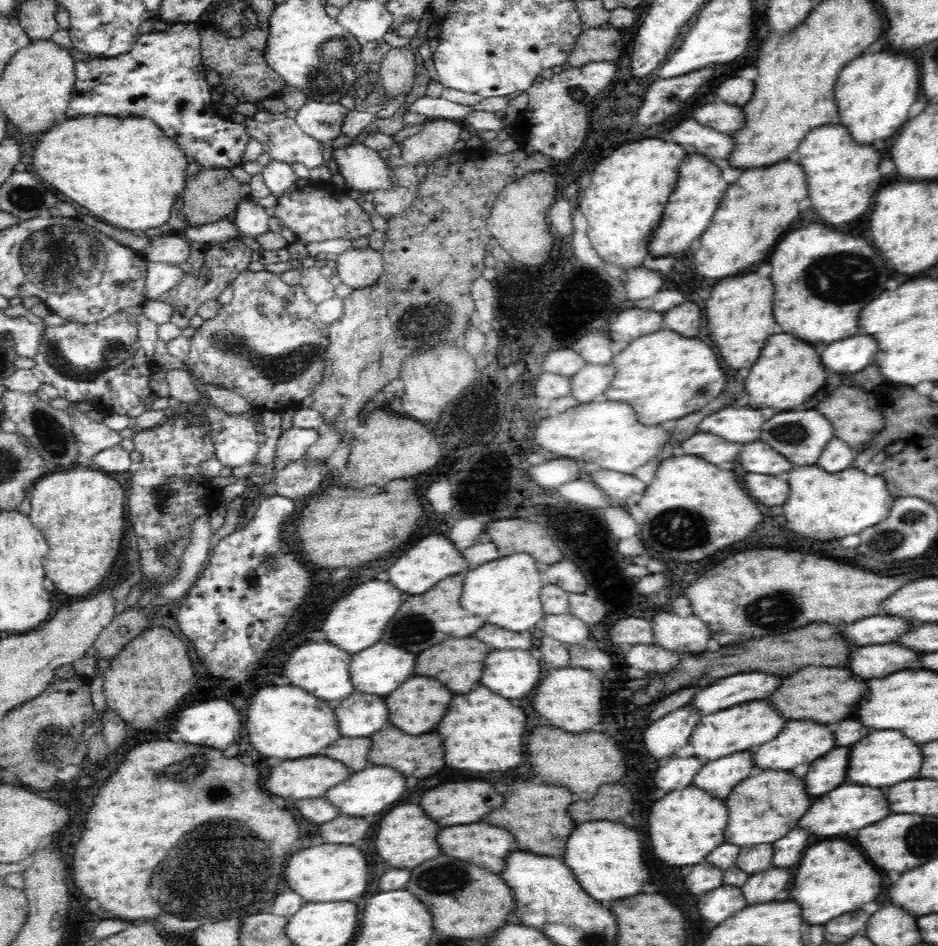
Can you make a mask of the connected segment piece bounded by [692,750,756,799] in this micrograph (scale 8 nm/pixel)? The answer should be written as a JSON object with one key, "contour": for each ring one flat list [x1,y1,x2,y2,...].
{"contour":[[752,750,737,752,703,764,692,785,725,799,739,782,748,778,750,772,756,772]]}

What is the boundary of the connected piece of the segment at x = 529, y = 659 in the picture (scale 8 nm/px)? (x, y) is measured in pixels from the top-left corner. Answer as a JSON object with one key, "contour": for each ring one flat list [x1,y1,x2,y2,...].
{"contour":[[494,650,488,654,482,684,504,698,526,698,540,682,542,666,528,650]]}

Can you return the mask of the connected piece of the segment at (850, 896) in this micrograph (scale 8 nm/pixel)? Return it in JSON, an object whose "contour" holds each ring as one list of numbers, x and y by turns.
{"contour":[[840,838,821,840,804,851,790,890,792,900,802,906,802,916,808,924,826,924,846,912,858,910,864,904,878,900,880,892,882,876,876,872,876,868,866,868,862,854]]}

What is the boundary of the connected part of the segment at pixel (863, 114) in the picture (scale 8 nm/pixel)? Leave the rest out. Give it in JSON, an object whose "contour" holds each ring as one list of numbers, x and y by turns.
{"contour":[[872,52,852,60,838,76,834,86,840,123,848,128,853,141,872,145,876,140,886,140,900,130,906,122,910,106,921,92,920,68,914,58,894,52]]}

